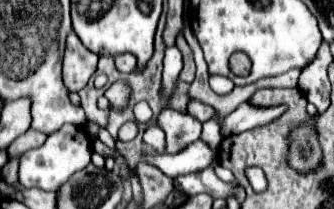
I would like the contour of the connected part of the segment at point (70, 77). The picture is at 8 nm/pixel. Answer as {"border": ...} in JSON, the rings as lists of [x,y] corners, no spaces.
{"border":[[[67,35],[65,55],[63,55],[63,83],[69,91],[79,91],[87,85],[89,77],[97,69],[97,55],[87,47],[81,47],[77,35]]]}

